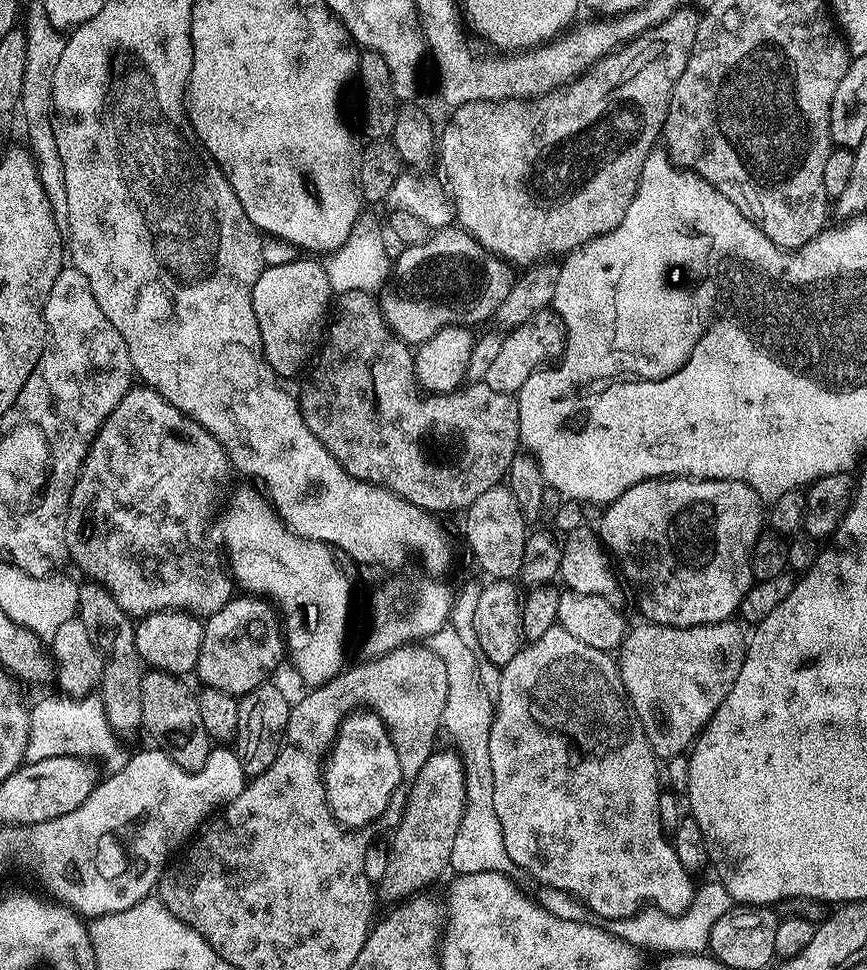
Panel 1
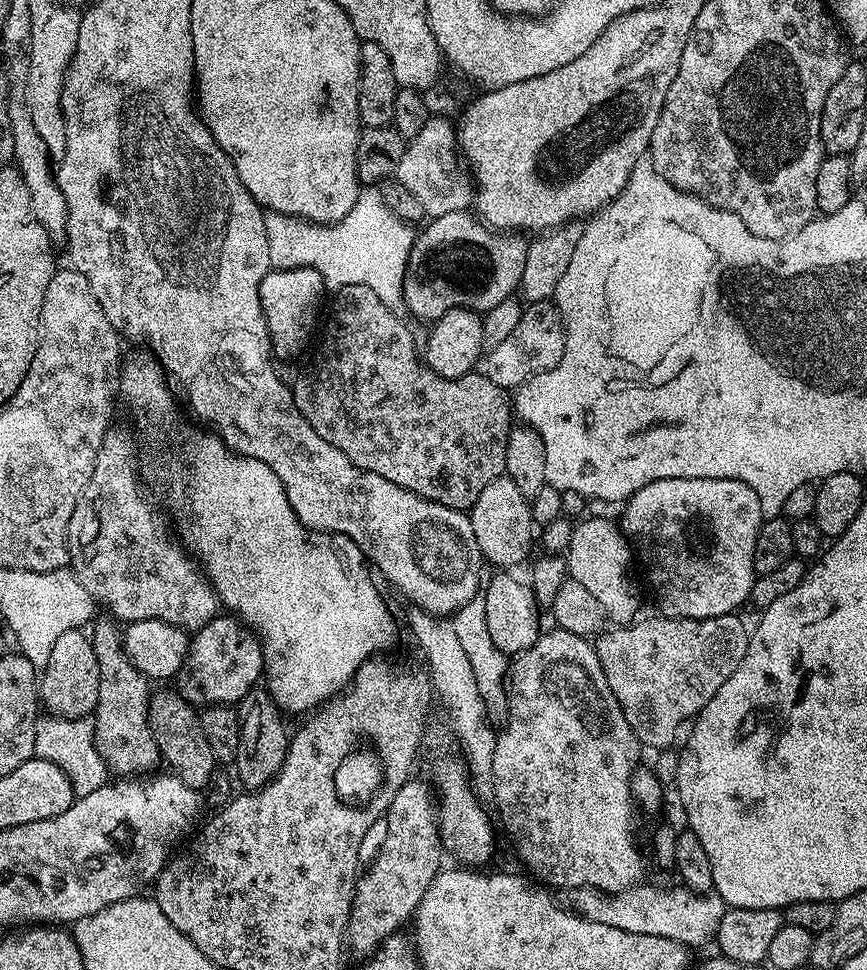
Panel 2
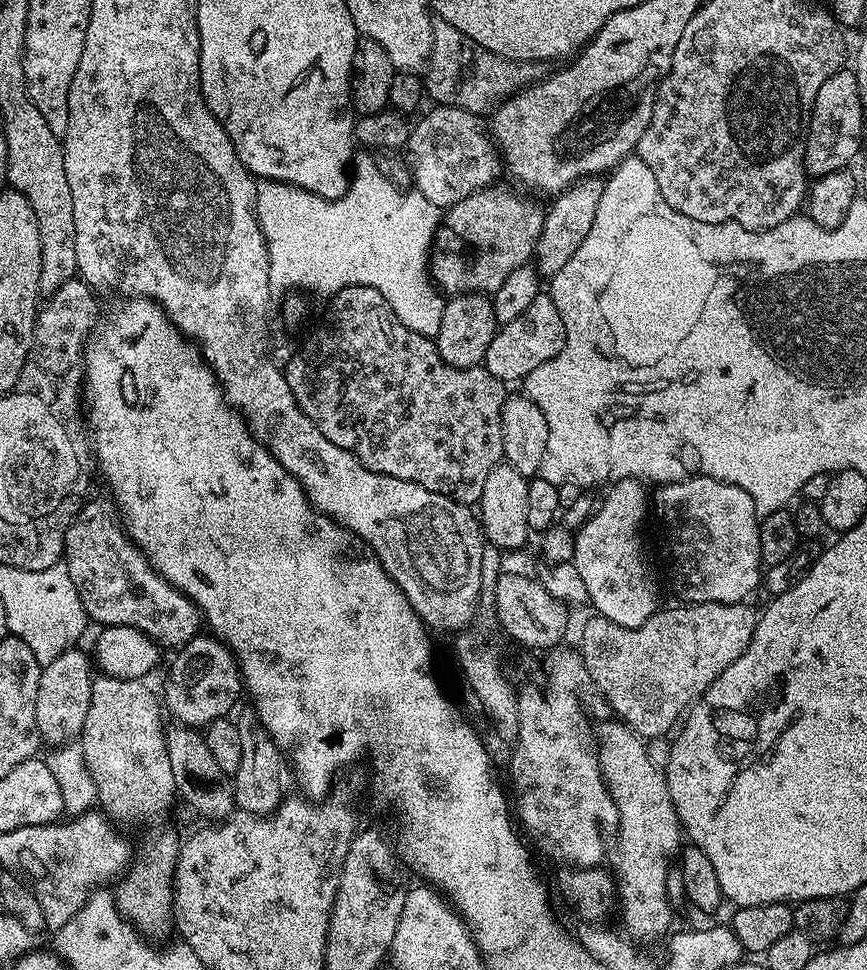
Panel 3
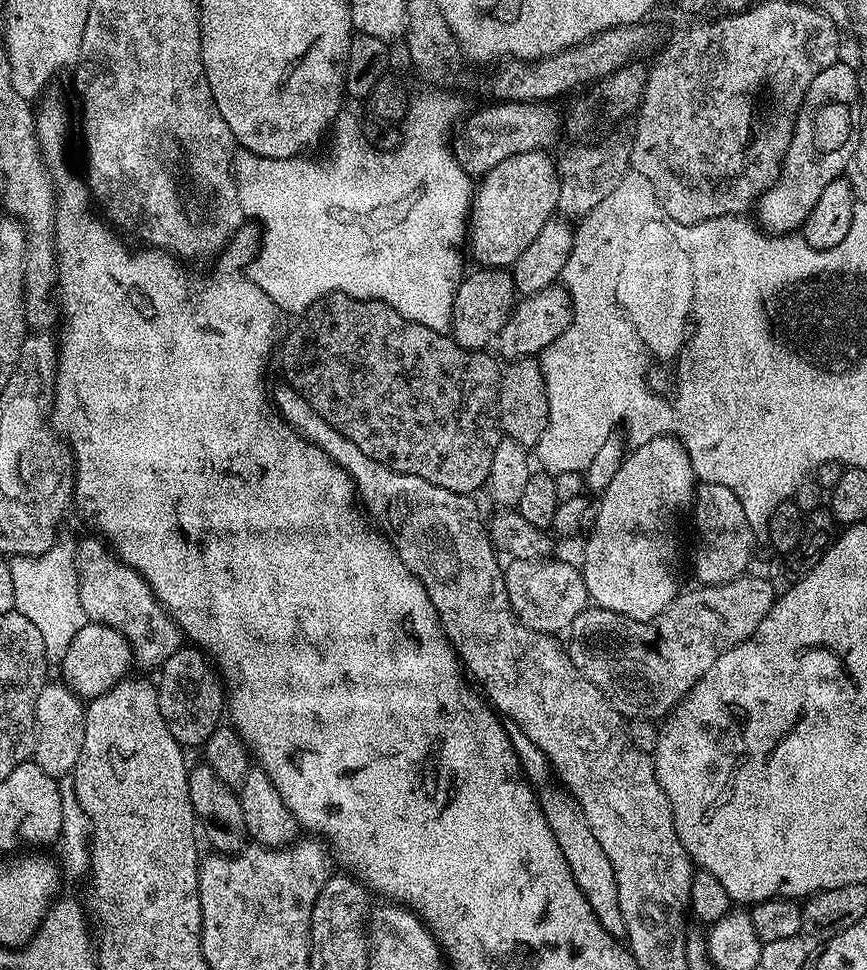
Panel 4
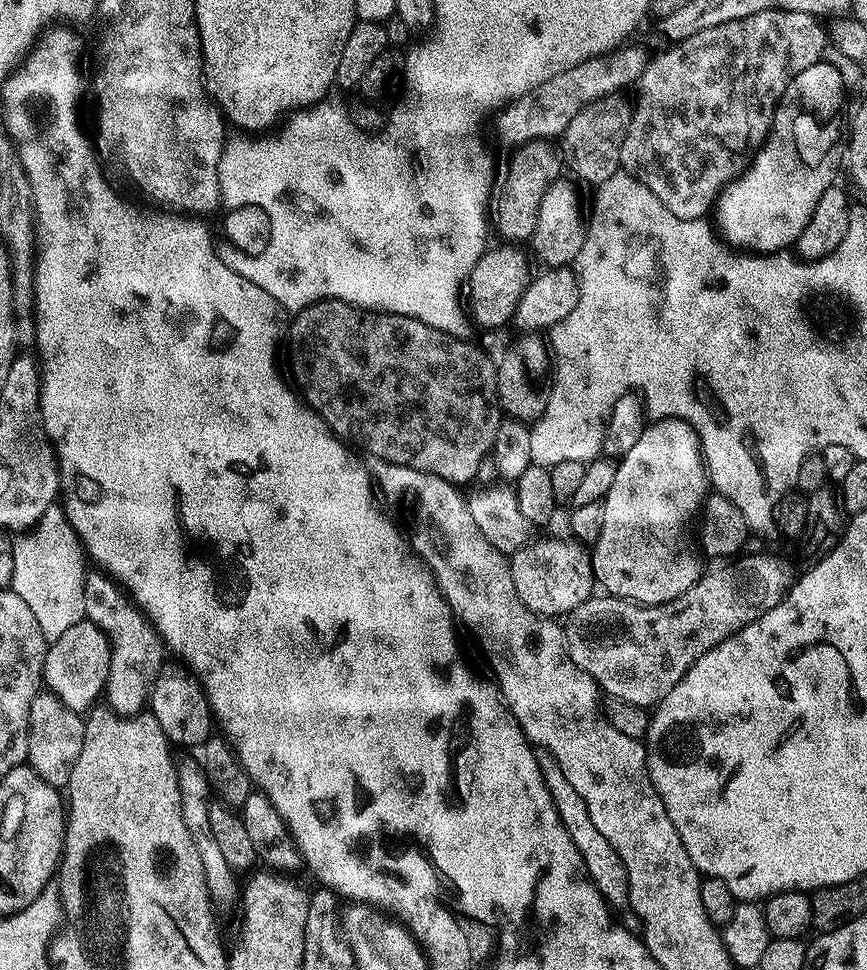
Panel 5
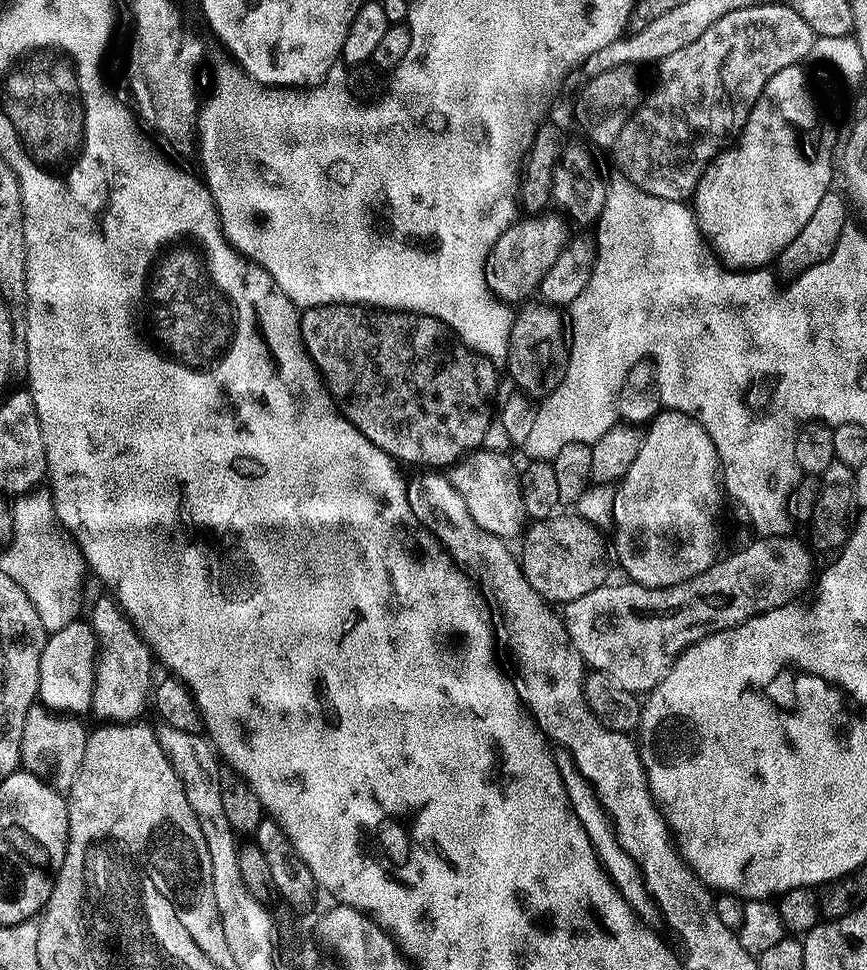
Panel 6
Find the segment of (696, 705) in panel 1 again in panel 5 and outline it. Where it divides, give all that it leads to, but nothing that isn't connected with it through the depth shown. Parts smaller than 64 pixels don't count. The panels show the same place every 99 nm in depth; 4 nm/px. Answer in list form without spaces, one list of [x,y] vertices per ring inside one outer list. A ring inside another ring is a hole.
[[[743,556],[733,559],[729,568],[720,568],[717,572],[705,571],[700,581],[686,590],[686,594],[665,604],[636,604],[633,600],[623,600],[617,596],[593,595],[567,617],[566,635],[570,658],[583,672],[590,674],[590,678],[596,680],[596,687],[605,697],[645,710],[651,709],[662,698],[666,698],[674,686],[678,686],[686,670],[690,670],[690,666],[694,666],[702,654],[716,648],[723,640],[766,614],[766,610],[774,610],[774,606],[782,602],[792,587],[794,572],[788,569],[786,561],[776,556]]]

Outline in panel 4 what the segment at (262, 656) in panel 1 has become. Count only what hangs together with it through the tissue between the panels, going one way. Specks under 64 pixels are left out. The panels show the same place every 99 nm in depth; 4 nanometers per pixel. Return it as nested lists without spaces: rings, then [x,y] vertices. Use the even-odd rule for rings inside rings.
[[[181,646],[160,665],[158,675],[160,680],[158,679],[156,693],[160,713],[166,722],[166,730],[170,730],[170,734],[174,734],[174,738],[185,749],[199,749],[210,738],[210,734],[214,734],[214,730],[221,727],[223,720],[220,719],[225,719],[226,716],[226,693],[212,661],[195,646]]]

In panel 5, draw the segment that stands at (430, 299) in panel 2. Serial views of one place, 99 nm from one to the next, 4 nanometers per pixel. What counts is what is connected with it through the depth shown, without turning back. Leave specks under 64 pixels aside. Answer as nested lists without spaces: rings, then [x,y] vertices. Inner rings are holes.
[[[532,140],[529,144],[519,145],[515,149],[516,152],[512,156],[512,161],[508,164],[508,169],[504,172],[504,181],[499,181],[499,191],[494,196],[494,224],[500,227],[500,232],[504,235],[503,239],[508,242],[524,242],[527,241],[536,229],[538,222],[538,210],[542,206],[542,198],[546,194],[546,190],[554,183],[561,179],[560,160],[562,164],[562,156],[558,151],[556,153],[555,143],[552,140]]]

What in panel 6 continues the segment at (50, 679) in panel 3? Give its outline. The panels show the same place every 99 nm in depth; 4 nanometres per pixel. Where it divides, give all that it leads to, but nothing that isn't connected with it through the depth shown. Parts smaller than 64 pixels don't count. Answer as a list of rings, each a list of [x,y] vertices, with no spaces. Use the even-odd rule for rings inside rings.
[[[34,706],[26,714],[26,722],[22,726],[22,742],[20,743],[20,762],[23,771],[47,781],[57,792],[64,794],[72,787],[74,778],[78,778],[78,770],[82,766],[82,754],[86,754],[88,732],[79,724],[79,719],[68,714],[57,714],[43,706]]]

